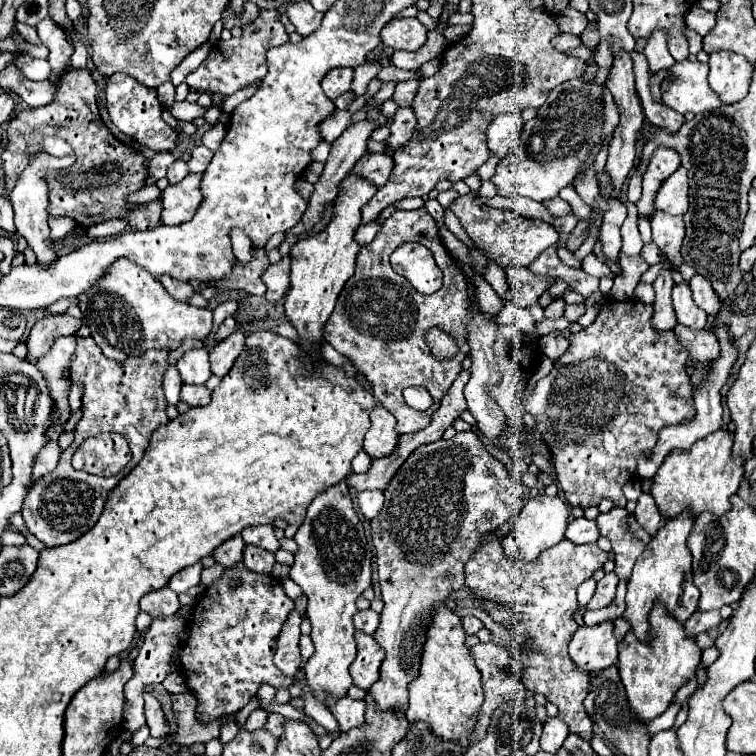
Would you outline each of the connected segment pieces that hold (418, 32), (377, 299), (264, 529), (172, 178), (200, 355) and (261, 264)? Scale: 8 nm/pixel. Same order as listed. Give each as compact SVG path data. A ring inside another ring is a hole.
M393 18L381 30L381 42L393 50L417 50L427 40L427 28L417 18Z
M425 208L395 210L383 224L373 242L365 244L357 256L355 274L343 286L335 310L323 326L323 340L339 354L347 356L359 372L371 382L373 396L397 418L399 434L419 432L429 424L431 414L439 408L441 398L461 372L461 362L469 354L467 322L471 320L471 290L459 264L449 256L439 238L439 228ZM419 242L433 252L433 258L443 272L443 286L435 294L419 294L403 276L399 276L389 261L395 244ZM431 328L443 328L457 344L457 354L439 360L431 354L425 334ZM407 386L423 386L433 398L431 408L419 412L403 402L401 392Z
M249 526L241 532L241 538L245 544L253 544L269 552L279 550L279 540L273 534L273 526Z
M179 158L179 160L175 160L175 164L171 164L171 168L167 170L167 180L169 180L169 184L177 184L177 182L181 182L187 174L189 174L187 162Z
M205 348L189 350L177 362L177 370L181 374L183 384L205 384L211 378L209 354Z
M253 250L251 252L253 258L249 264L241 266L235 264L235 272L231 272L231 276L225 276L223 280L215 282L213 286L217 286L221 292L225 290L245 290L247 294L257 294L263 296L265 294L265 284L261 280L261 274L267 270L267 254L263 250Z

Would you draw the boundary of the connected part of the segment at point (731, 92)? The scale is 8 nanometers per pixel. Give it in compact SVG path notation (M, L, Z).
M713 52L709 58L709 86L725 102L741 100L753 80L755 64L735 52Z

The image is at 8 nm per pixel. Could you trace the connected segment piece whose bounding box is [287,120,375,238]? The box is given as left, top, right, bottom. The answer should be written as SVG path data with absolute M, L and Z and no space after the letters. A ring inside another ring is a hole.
M363 120L363 122L359 122L359 124L349 126L349 128L333 142L333 148L331 148L331 152L329 152L329 158L327 158L327 162L325 162L325 168L323 168L319 180L315 182L315 190L313 190L313 194L311 194L311 198L309 198L307 210L305 210L303 218L299 220L299 224L287 232L287 238L289 238L289 236L305 234L305 232L309 232L317 222L321 222L323 212L325 212L325 206L327 206L331 200L335 200L335 188L339 186L339 180L343 180L343 176L353 168L353 164L363 156L363 152L367 152L367 140L369 140L369 136L371 136L373 130L375 130L375 128L371 128L371 124L367 124L367 120Z

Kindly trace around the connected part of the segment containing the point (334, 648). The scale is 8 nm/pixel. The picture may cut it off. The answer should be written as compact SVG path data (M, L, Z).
M345 482L327 488L315 496L307 508L307 516L295 534L299 552L289 570L289 578L307 594L307 618L311 622L311 640L315 646L313 656L303 664L307 686L313 696L325 704L327 698L347 696L353 684L349 666L355 660L355 626L353 614L357 612L355 600L371 586L371 550L365 538L363 524L359 522L349 488Z

